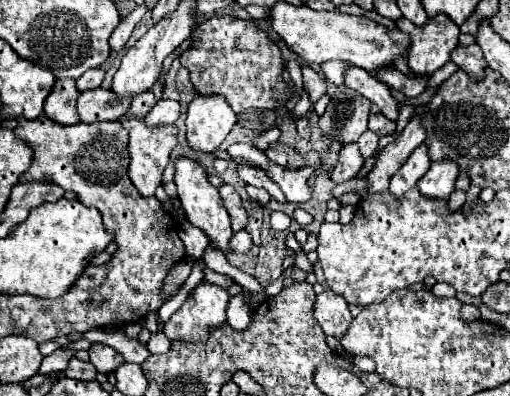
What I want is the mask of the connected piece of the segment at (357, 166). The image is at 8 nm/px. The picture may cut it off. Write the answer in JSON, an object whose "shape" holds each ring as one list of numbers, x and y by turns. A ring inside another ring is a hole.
{"shape":[[348,144,348,146,342,146,338,164,330,176,336,184,342,184,342,182,346,182,346,178,352,178,354,174,358,174,362,170,362,166,364,166,364,158,362,158,358,146]]}

